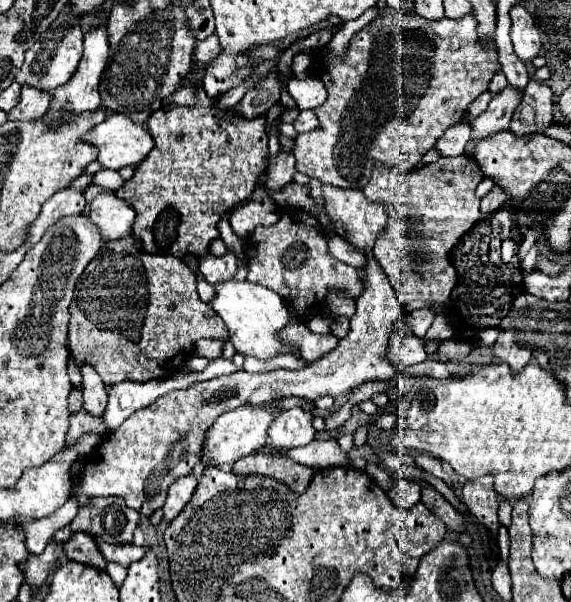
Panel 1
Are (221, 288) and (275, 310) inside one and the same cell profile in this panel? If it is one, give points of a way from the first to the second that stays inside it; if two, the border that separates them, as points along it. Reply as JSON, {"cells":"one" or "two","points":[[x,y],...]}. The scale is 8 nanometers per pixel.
{"cells":"one","points":[[244,304]]}

